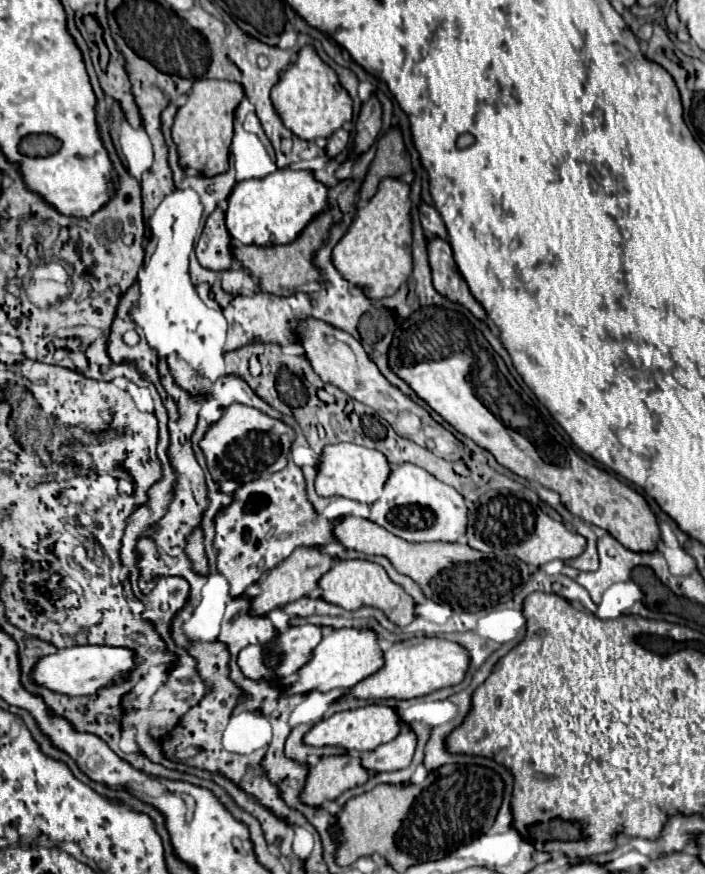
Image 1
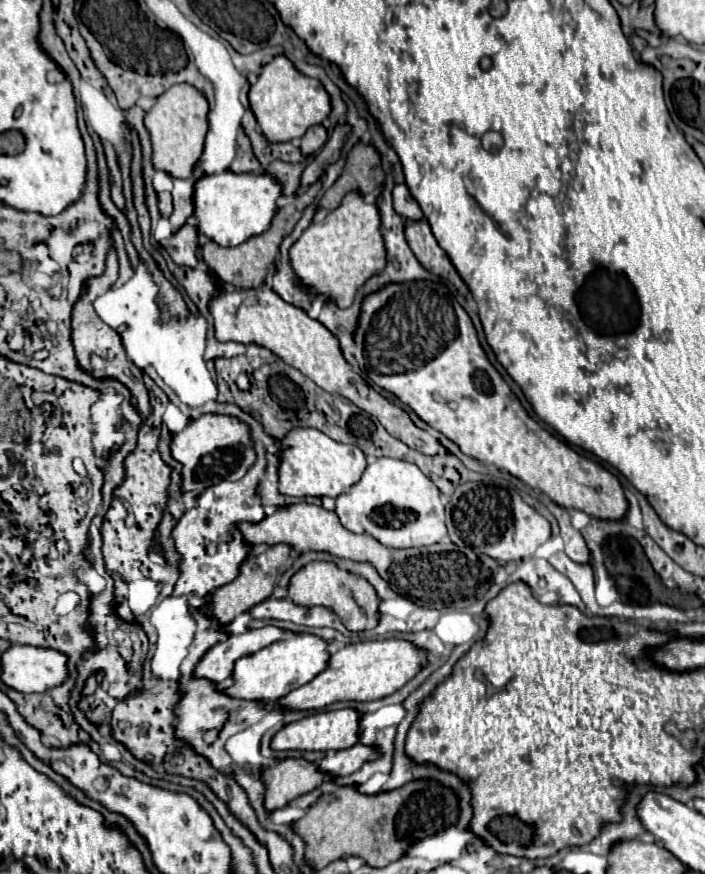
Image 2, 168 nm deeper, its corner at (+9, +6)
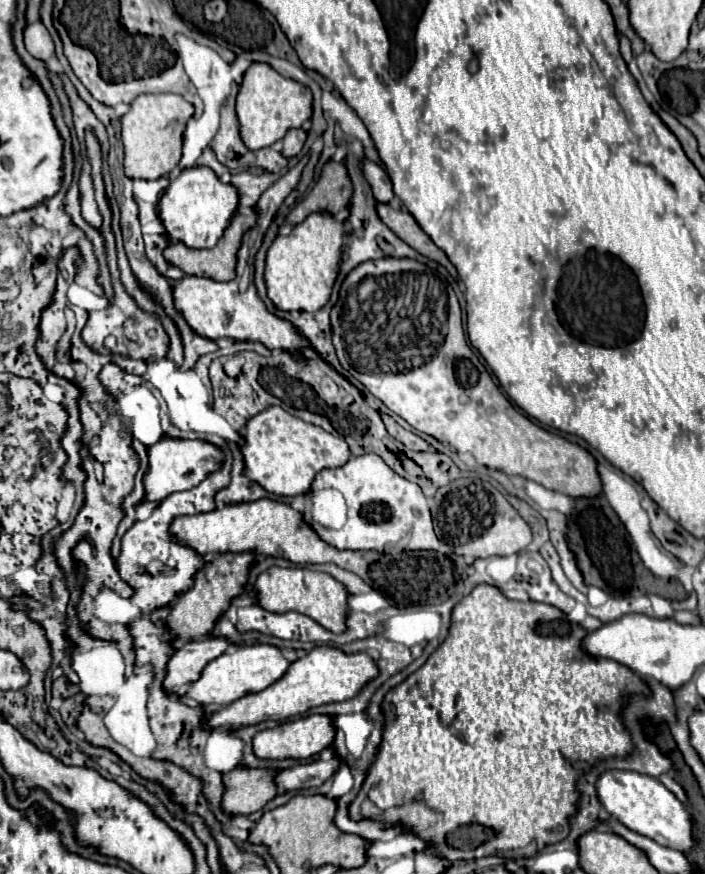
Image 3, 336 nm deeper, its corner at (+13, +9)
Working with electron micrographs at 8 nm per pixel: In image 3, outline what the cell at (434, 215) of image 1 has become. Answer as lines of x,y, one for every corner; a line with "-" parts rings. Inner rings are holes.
365,160
363,172
365,172
365,178
369,180
369,184
371,184
371,188
373,188
373,196
377,198
377,202
389,204
389,202
395,198
393,182
391,182
389,174
387,174
379,164
373,164
373,162
369,162
369,160

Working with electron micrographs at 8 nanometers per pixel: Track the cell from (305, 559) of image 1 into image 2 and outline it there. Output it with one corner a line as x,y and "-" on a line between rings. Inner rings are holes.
271,545
261,555
253,557
251,561
243,561
243,565
239,567
239,575
231,583
221,585
213,593
209,593
209,603
205,603
207,615
211,619
215,619
219,625
229,625
239,613
245,613
253,605
265,601
271,595
271,591
275,587
275,575
279,571
281,563
289,557
289,553
291,553
289,547
285,547
285,545

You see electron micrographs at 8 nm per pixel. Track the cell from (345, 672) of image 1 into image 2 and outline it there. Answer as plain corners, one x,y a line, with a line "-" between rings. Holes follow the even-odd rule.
285,633
283,639
271,643
269,647
237,659
231,673
233,685
225,687
223,693
233,699
263,701
263,703
269,699
279,699
281,695
285,695
285,691
293,691
293,687
309,683
313,675
319,675
325,669
327,661
329,661
327,641
307,633

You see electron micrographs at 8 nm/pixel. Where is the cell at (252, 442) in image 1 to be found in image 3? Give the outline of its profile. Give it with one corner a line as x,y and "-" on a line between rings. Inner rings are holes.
161,438
157,444
149,448
149,474
143,478
145,482
145,500
163,500
165,496
181,490
195,488
209,474
219,472
223,466
225,454
219,446
207,440
179,440
179,438

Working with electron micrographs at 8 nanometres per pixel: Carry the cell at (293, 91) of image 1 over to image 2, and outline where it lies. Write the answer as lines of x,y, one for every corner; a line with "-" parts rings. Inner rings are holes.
279,55
271,63
263,65
257,83
253,83
249,89
249,107
269,143
299,139
311,125
327,119
331,111
329,95
323,85
317,79
301,75
285,55

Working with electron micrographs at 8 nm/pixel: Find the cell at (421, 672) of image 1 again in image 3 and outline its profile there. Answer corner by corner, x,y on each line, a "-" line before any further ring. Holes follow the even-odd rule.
317,646
307,656
297,658
291,664
289,672
269,688
255,694
247,694
241,700
233,702
231,706
213,712
211,718
207,720
207,726
211,730
217,730
221,726
249,726
249,724
259,724
263,720
285,720
321,704
355,698
361,692
361,688
375,678
377,678
377,660
373,660
367,652
347,654
333,646

